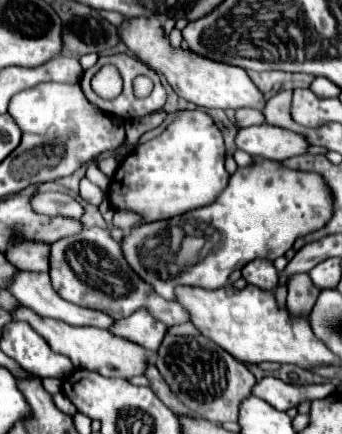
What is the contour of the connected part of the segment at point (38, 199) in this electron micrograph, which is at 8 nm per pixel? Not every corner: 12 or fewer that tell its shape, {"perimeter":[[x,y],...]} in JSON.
{"perimeter":[[44,192],[34,196],[34,210],[82,218],[84,206],[68,194]]}

